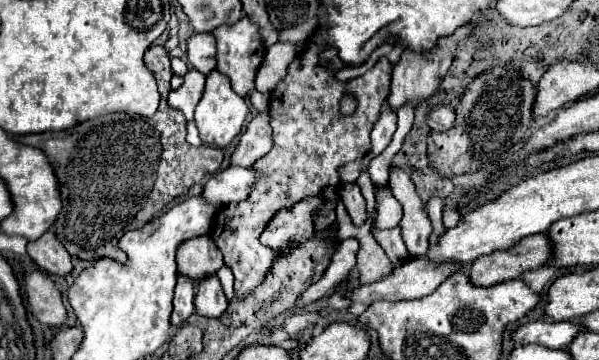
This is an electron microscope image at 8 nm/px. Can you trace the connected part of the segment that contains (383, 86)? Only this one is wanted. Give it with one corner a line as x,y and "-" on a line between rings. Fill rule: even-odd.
314,36
306,42
304,50
288,66
288,76
276,86
270,102
270,126
272,126
272,150
254,162
252,168
258,172
258,184
254,184
250,196
244,202
232,202
222,206
214,226
214,242
224,254
224,262
232,268
236,278
234,290
246,296
254,290
276,254
260,244
258,236
268,220
282,208
290,208
306,196
320,196
324,186
338,188
338,168
346,162
360,160
370,152
370,132
378,120
378,112
390,94
392,64
388,58
380,58
366,74
340,82
336,72
320,66
320,52
328,46
318,46
-
342,96
354,96
358,108
350,116
342,116

